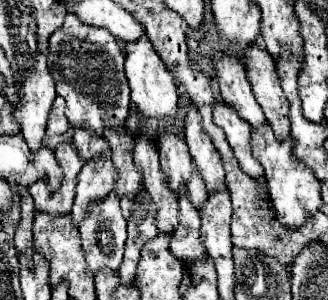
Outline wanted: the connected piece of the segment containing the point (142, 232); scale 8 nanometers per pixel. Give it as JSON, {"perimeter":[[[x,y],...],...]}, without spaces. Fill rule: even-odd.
{"perimeter":[[[142,188],[142,192],[136,192],[136,196],[122,196],[120,208],[128,222],[128,240],[124,260],[120,264],[120,282],[132,284],[142,246],[158,236],[156,206],[152,206],[152,198]]]}

